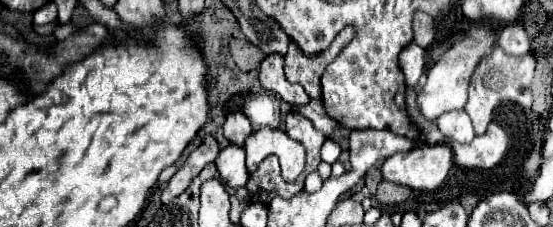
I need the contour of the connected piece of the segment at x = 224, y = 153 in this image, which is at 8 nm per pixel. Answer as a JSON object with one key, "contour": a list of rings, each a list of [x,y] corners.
{"contour":[[[230,144],[228,148],[220,150],[218,158],[216,158],[216,168],[220,172],[220,178],[232,186],[232,188],[240,188],[246,186],[248,182],[248,170],[246,170],[246,152],[244,148]]]}

